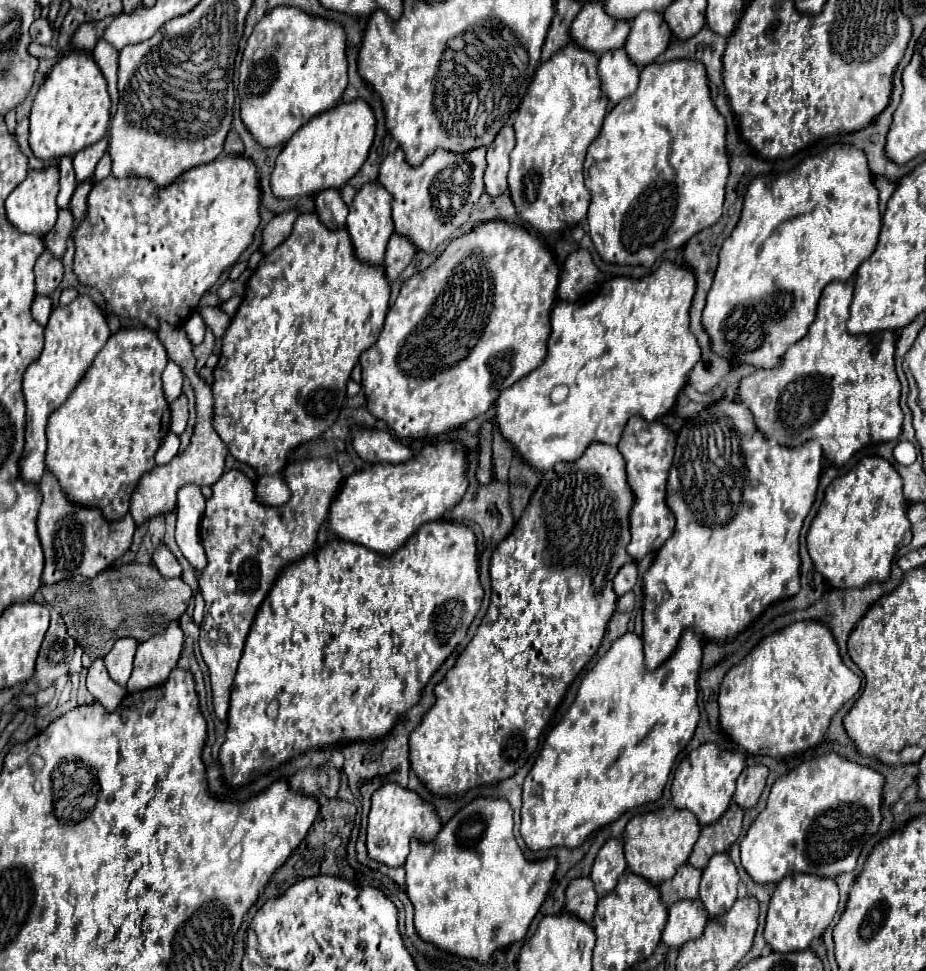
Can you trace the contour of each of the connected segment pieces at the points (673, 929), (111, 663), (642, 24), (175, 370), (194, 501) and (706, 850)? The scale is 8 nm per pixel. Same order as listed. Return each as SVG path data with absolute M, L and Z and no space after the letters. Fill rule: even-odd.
M678 901L668 907L668 921L662 933L666 947L682 947L686 941L698 939L708 923L702 901Z
M120 637L114 643L112 651L104 657L104 663L106 663L110 677L120 685L126 685L130 679L136 647L138 647L138 641L134 637Z
M640 13L630 23L630 35L626 39L626 53L630 61L638 67L652 63L660 53L664 53L670 43L672 31L666 25L662 13Z
M170 361L162 373L162 381L164 381L164 395L166 401L172 403L174 399L180 397L182 393L182 369L178 363Z
M186 485L178 491L178 509L176 509L178 523L175 527L175 540L184 557L190 561L190 565L196 571L202 571L208 561L198 533L204 503L206 499L200 493L198 485Z
M732 803L718 823L702 827L700 839L696 841L688 863L696 869L704 869L712 855L726 853L742 831L742 815L744 811L736 803Z

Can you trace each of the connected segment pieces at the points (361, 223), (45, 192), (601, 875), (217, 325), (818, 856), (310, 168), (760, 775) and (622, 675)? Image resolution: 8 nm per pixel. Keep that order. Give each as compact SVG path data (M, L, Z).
M366 183L350 205L346 229L350 233L354 253L358 255L356 259L362 259L368 265L382 265L388 239L394 233L394 225L390 221L390 193L386 193L386 189L378 189L376 183Z
M48 167L40 171L28 171L28 177L8 195L6 199L6 217L8 221L22 233L34 233L38 237L44 237L58 219L58 167Z
M608 839L604 847L598 851L592 865L590 879L594 881L594 891L600 897L610 893L616 887L624 869L626 869L626 859L622 851L622 843L618 839Z
M204 307L200 313L202 313L202 317L204 317L206 325L208 325L208 327L214 331L214 335L216 335L216 337L222 337L222 333L226 331L226 327L230 325L228 315L224 315L222 311L218 311L216 307L214 307L214 309Z
M836 753L822 755L800 763L790 773L776 779L766 809L750 825L746 837L740 843L742 865L756 883L778 883L790 873L810 873L818 877L834 879L838 873L854 871L856 859L866 841L878 831L882 813L882 785L884 777L872 767L846 761Z
M362 99L350 103L338 103L330 111L310 119L280 151L270 187L274 197L292 199L302 195L316 195L324 189L340 189L352 179L364 165L372 139L376 119L370 105Z
M766 765L746 767L736 781L734 801L742 809L752 809L758 803L762 791L766 787L766 777L768 777L768 767Z
M626 631L610 651L586 673L580 691L564 719L548 733L544 747L524 781L520 833L528 849L580 847L588 835L632 807L658 801L668 781L678 753L688 745L698 723L698 671L704 641L696 633L684 631L676 651L656 671L644 667L642 639Z

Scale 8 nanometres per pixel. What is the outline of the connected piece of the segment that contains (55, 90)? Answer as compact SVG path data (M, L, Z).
M84 51L64 55L44 85L38 89L30 113L30 149L38 159L56 159L76 155L88 145L100 141L108 131L110 97L106 93L106 79L96 61Z

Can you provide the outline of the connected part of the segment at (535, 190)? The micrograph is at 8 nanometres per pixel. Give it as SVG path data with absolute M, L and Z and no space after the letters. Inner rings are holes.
M566 45L562 53L556 53L550 61L538 67L534 81L518 109L518 117L514 123L518 139L510 155L510 173L508 173L510 197L522 221L542 235L564 231L578 225L586 217L590 205L590 193L584 185L584 157L588 145L600 135L602 121L608 113L608 99L600 89L600 77L596 71L598 57L582 53L578 45Z

